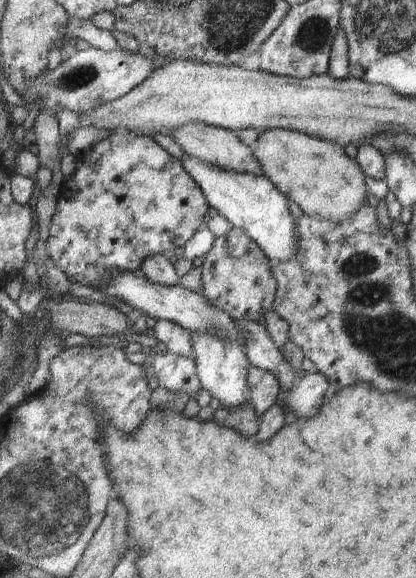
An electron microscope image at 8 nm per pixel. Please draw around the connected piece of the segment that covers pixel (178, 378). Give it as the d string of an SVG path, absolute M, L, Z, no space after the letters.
M170 352L165 355L157 353L153 358L153 374L160 385L173 391L192 396L203 388L194 357Z

